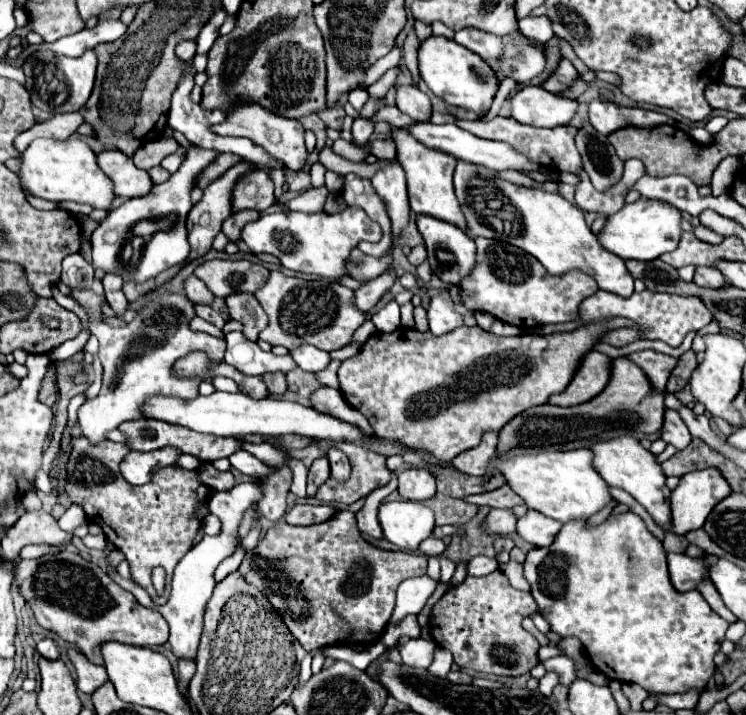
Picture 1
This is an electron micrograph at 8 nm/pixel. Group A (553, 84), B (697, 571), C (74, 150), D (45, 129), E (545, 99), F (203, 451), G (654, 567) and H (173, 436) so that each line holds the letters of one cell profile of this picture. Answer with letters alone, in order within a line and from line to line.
A
B
C
D
E
F H
G

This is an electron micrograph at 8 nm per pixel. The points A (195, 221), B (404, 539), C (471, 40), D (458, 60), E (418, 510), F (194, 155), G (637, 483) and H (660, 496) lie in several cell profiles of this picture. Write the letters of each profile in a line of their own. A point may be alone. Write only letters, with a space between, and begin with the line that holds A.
A
B E
C
D
F
G H

